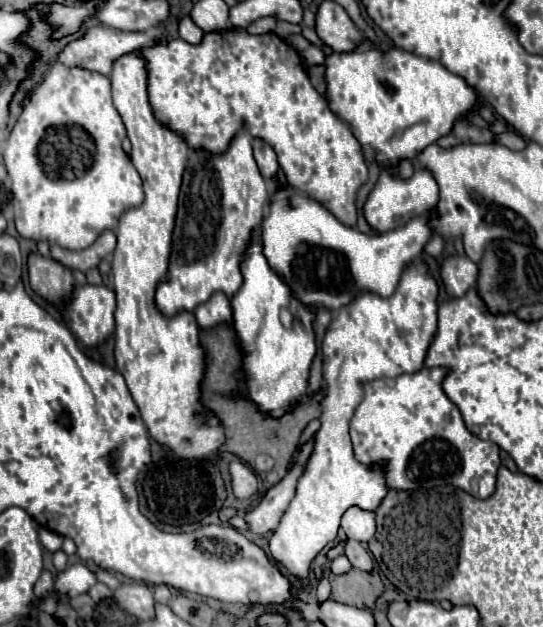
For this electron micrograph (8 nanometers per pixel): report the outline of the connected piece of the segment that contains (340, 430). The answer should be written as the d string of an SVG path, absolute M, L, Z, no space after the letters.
M419 260L409 264L401 280L395 288L395 294L391 298L383 298L377 294L359 294L351 304L343 306L339 316L329 324L323 342L321 342L321 352L323 352L323 384L325 384L325 394L321 400L321 428L315 434L313 440L313 452L309 460L303 466L303 474L297 480L297 490L295 498L291 500L289 508L281 516L279 526L273 530L273 536L269 538L269 552L275 562L281 562L281 566L287 570L287 574L295 576L299 586L303 590L309 588L311 584L311 564L317 558L317 554L333 544L337 540L337 532L341 526L341 518L345 510L351 506L357 506L367 512L375 512L383 498L387 496L387 478L385 478L385 462L375 462L375 464L361 464L355 458L351 440L349 440L349 420L351 412L357 408L359 400L363 400L363 382L371 382L377 378L397 378L399 374L405 372L419 372L423 368L423 360L429 348L429 342L435 334L437 328L437 298L439 298L439 284L437 280L429 274L429 266Z

